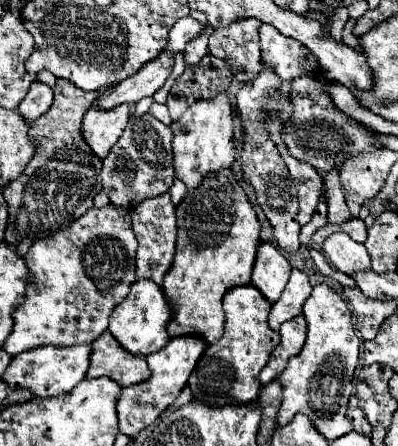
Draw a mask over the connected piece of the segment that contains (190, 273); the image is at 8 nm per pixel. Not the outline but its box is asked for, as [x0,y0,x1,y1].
[163,168,261,344]

